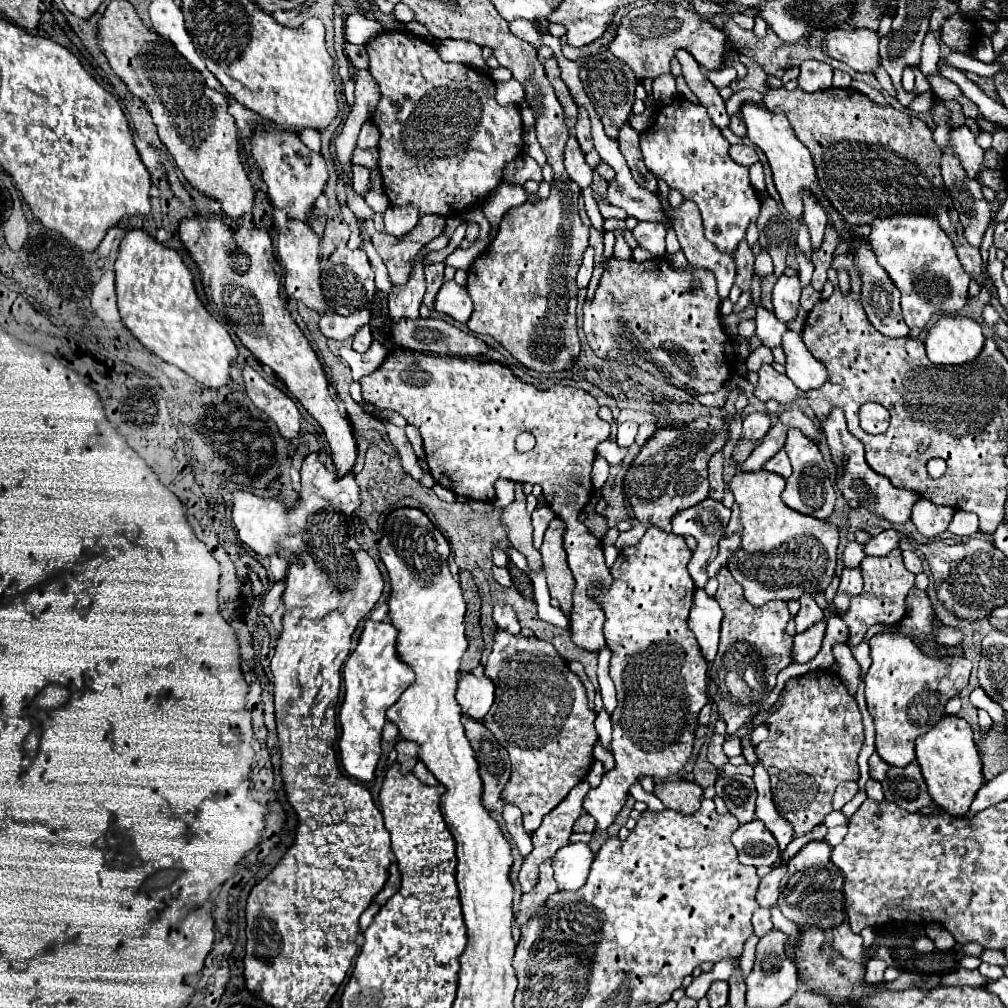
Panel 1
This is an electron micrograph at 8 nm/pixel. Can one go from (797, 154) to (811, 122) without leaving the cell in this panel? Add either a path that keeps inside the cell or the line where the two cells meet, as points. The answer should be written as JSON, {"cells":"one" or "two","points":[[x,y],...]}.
{"cells":"two","points":[[763,103],[771,112],[784,113],[786,115],[792,129],[794,129],[794,133],[810,151],[815,165],[817,182],[827,200]]}

